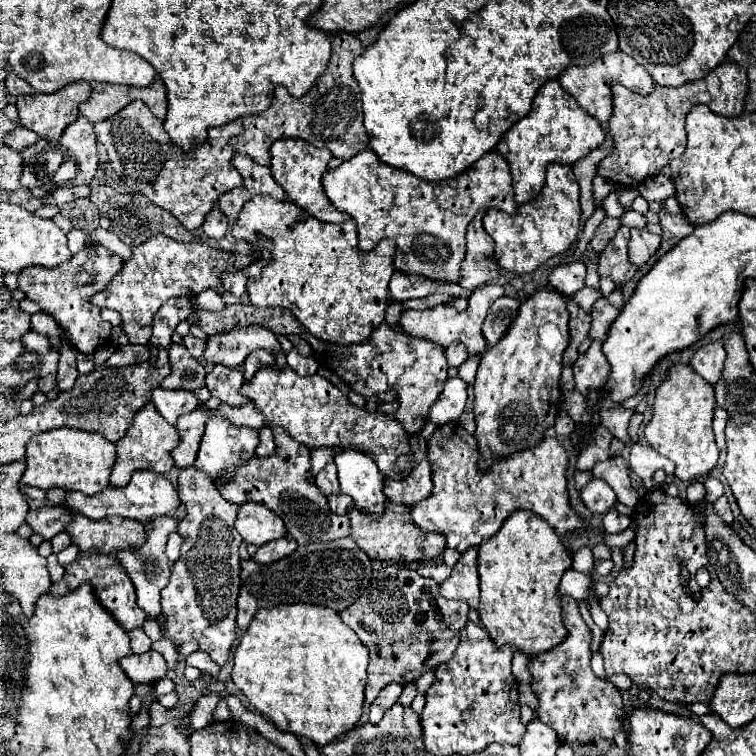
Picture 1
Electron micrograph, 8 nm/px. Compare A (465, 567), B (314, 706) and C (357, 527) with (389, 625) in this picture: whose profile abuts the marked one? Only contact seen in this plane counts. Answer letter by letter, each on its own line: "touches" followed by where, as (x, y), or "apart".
A: touches (452, 598)
B: touches (364, 645)
C: touches (396, 562)

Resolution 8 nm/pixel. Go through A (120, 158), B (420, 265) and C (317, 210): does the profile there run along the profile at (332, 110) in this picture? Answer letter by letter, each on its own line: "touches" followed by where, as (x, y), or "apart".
A: touches (229, 145)
B: touches (356, 154)
C: touches (302, 139)

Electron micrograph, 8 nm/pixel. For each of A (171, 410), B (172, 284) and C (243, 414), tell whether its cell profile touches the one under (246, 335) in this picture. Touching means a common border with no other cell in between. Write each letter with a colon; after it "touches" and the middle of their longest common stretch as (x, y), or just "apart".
A: apart
B: apart
C: apart

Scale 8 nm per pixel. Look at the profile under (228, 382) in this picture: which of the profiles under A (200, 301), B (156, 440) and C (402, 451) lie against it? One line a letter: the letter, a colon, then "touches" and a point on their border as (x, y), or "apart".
A: apart
B: apart
C: touches (243, 393)

